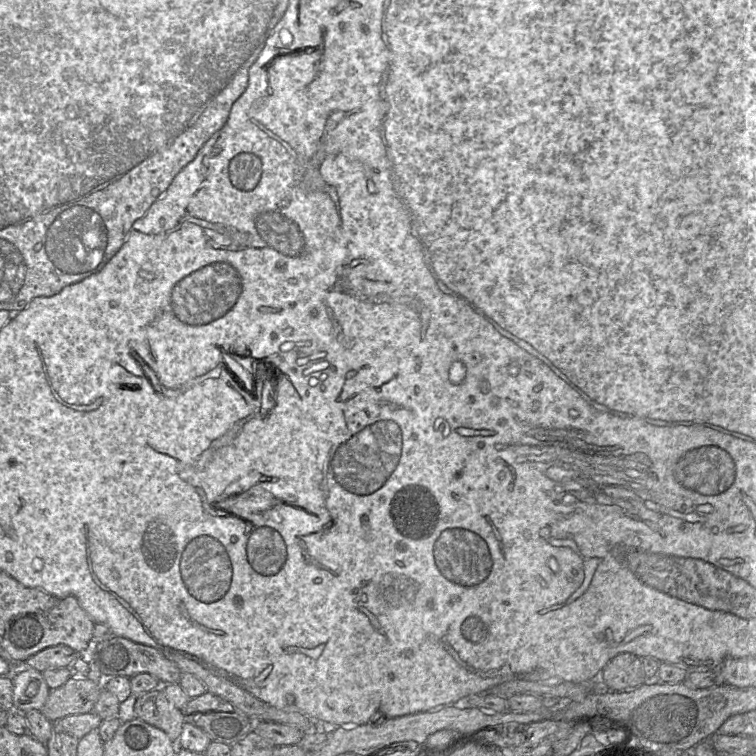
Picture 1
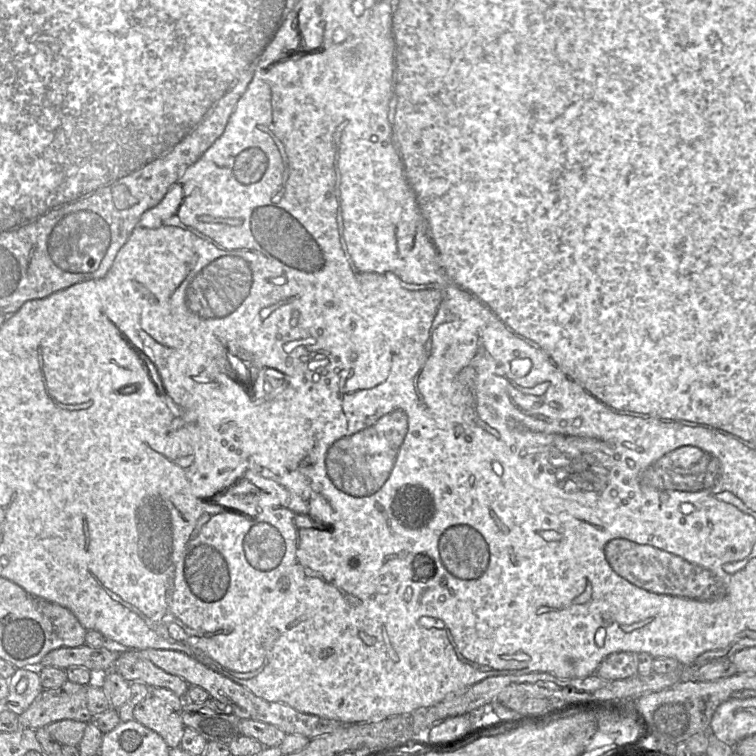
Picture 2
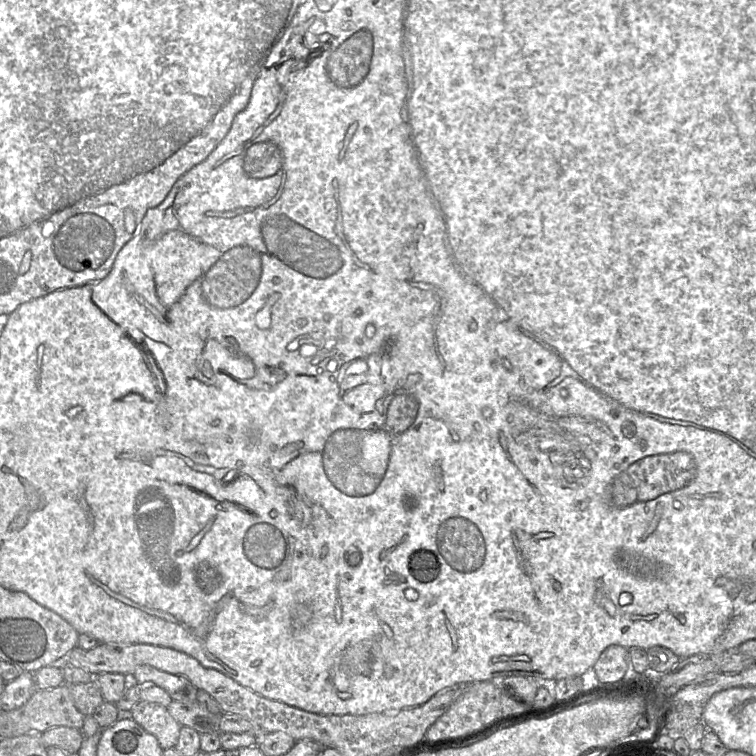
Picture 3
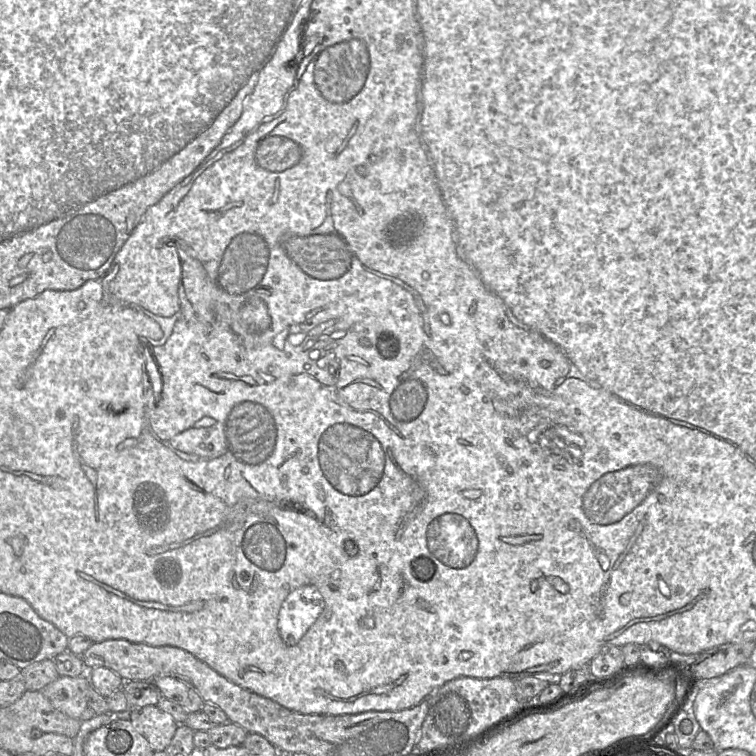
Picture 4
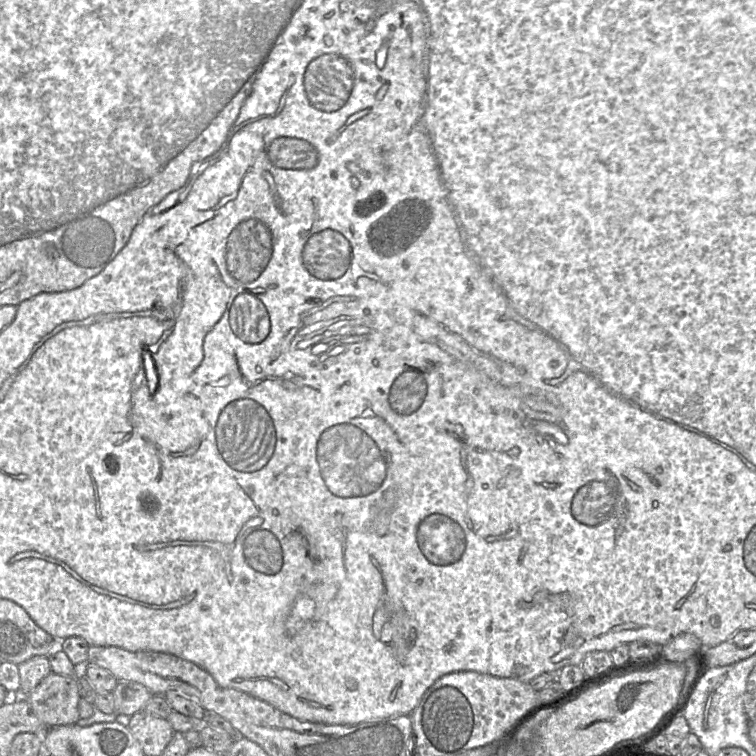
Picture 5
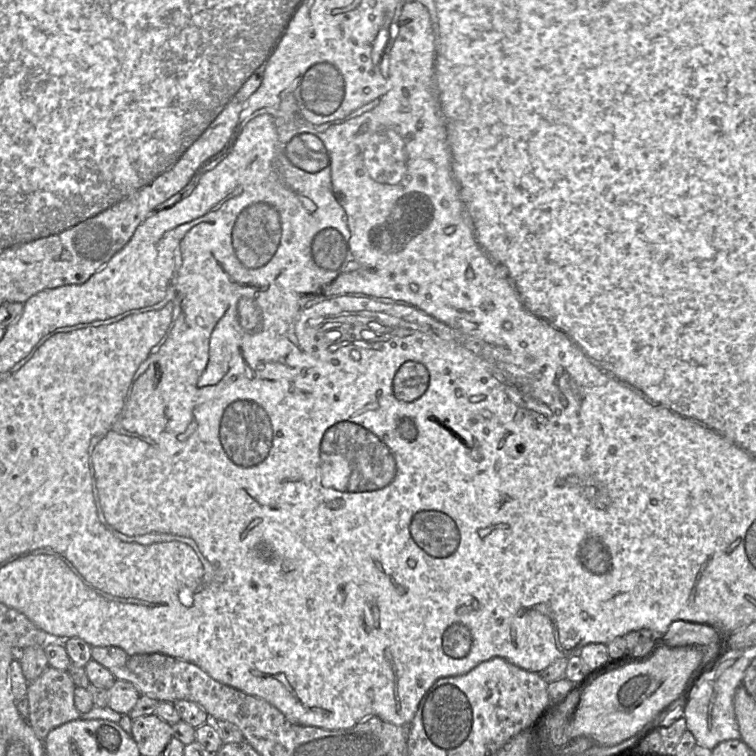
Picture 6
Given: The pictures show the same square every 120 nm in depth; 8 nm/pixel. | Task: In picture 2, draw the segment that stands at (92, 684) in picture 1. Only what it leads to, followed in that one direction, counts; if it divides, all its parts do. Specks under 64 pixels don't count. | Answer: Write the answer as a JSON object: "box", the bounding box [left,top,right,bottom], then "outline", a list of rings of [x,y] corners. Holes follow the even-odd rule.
{"box":[18,681,93,730],"outline":[[[66,681],[59,688],[43,689],[18,716],[20,728],[37,730],[61,720],[88,723],[93,716],[87,708],[87,685]]]}

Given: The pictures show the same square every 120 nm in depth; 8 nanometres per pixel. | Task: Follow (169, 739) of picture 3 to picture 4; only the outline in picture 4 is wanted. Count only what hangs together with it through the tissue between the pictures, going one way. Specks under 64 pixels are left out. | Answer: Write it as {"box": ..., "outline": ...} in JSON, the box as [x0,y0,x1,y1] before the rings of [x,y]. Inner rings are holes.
{"box":[129,705,179,752],"outline":[[[156,705],[131,708],[129,720],[156,752],[166,749],[179,725],[170,714]]]}

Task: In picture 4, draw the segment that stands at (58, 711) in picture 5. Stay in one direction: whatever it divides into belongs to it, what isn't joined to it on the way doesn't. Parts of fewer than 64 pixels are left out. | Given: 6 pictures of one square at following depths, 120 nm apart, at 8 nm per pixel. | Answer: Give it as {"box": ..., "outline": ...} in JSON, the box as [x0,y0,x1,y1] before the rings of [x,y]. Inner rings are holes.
{"box":[41,675,91,719],"outline":[[[86,675],[79,677],[59,676],[41,692],[54,708],[65,715],[79,719],[88,707],[87,695],[91,683]]]}

